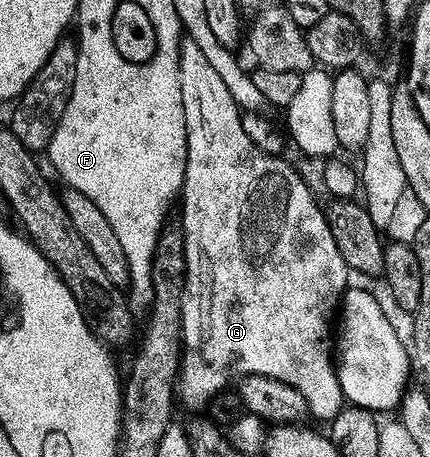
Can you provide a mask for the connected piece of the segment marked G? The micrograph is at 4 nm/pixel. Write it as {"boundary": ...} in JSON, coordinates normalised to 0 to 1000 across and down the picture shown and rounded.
{"boundary":[[[437,79],[421,85],[414,105],[414,164],[419,166],[419,219],[428,228],[428,263],[433,265],[433,392],[428,392],[428,396],[423,398],[423,414],[419,418],[419,451],[423,442],[423,497],[419,497],[419,510],[430,523],[433,586],[428,602],[428,619],[433,617],[433,628],[426,630],[423,643],[419,641],[421,755],[428,759],[428,764],[421,768],[421,807],[414,812],[409,838],[412,869],[416,873],[423,869],[426,884],[433,886],[437,895],[442,895],[442,902],[460,902],[486,886],[491,871],[502,869],[509,858],[521,851],[528,851],[528,847],[537,842],[535,825],[540,825],[542,818],[549,818],[547,823],[612,818],[614,823],[623,825],[663,829],[670,840],[684,842],[686,849],[695,853],[698,864],[707,867],[707,875],[714,877],[714,884],[719,888],[719,904],[723,908],[730,910],[733,906],[735,912],[751,915],[751,919],[779,915],[779,910],[795,899],[800,886],[800,869],[793,853],[791,832],[786,829],[781,792],[779,786],[772,781],[772,757],[767,766],[767,702],[772,702],[774,696],[779,702],[781,681],[788,676],[791,663],[798,654],[798,643],[809,632],[809,617],[805,617],[805,600],[809,602],[805,565],[800,560],[791,560],[791,543],[781,543],[781,525],[772,516],[765,490],[758,486],[758,473],[751,453],[747,449],[740,453],[740,442],[735,435],[730,435],[728,420],[721,418],[716,409],[712,409],[709,394],[702,392],[700,385],[693,383],[691,376],[684,374],[681,368],[674,365],[660,348],[644,346],[642,339],[628,337],[637,333],[630,333],[626,326],[595,317],[595,313],[586,306],[586,298],[581,298],[577,289],[567,284],[567,271],[563,269],[563,252],[567,243],[563,234],[549,228],[549,219],[540,214],[540,201],[530,197],[530,184],[526,182],[526,171],[521,168],[521,162],[514,162],[514,158],[507,155],[505,149],[495,142],[500,142],[500,138],[491,131],[491,127],[486,127],[484,123],[474,123],[474,114],[465,105],[465,96],[456,96]]]}

